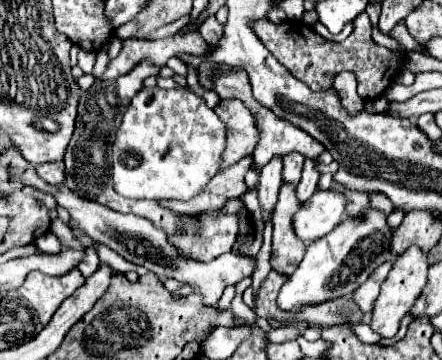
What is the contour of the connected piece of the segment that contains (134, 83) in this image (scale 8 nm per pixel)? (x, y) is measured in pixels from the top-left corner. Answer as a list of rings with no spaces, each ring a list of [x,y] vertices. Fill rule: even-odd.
[[[140,61],[130,73],[112,79],[112,81],[96,81],[88,91],[80,93],[78,101],[78,117],[76,117],[76,127],[72,133],[72,141],[64,153],[64,165],[66,165],[66,187],[84,197],[92,199],[96,203],[102,203],[114,211],[120,213],[134,213],[140,217],[148,217],[158,229],[164,229],[168,235],[176,235],[182,225],[190,225],[196,221],[196,217],[180,217],[164,207],[160,207],[156,201],[154,203],[134,203],[132,199],[116,195],[112,187],[112,177],[110,177],[110,167],[112,167],[112,141],[116,135],[116,129],[120,127],[122,115],[130,103],[130,99],[136,95],[136,91],[142,87],[142,81],[150,75],[158,75],[160,67],[150,63],[150,61]],[[116,85],[118,85],[118,95],[116,95]]]

